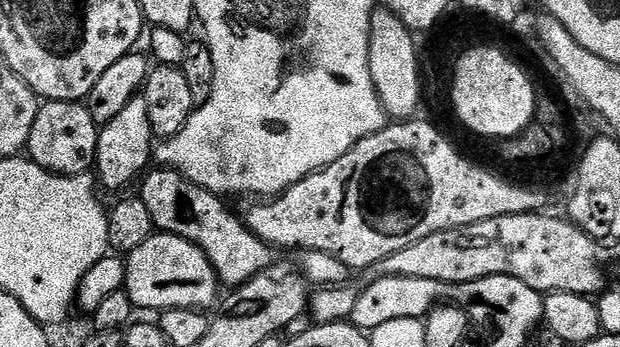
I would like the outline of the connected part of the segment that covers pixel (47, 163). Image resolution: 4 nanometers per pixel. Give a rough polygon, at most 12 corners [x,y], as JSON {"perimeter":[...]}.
{"perimeter":[[49,100],[25,152],[57,176],[95,167],[100,125],[86,103]]}

